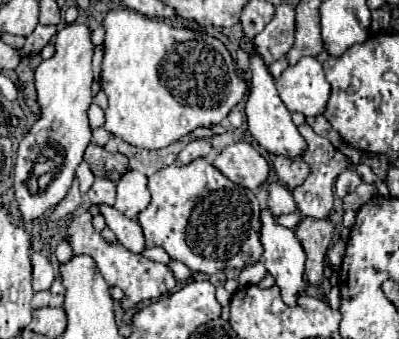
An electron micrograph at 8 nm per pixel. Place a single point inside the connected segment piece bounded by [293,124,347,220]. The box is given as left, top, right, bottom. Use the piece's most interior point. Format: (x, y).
(314, 198)

